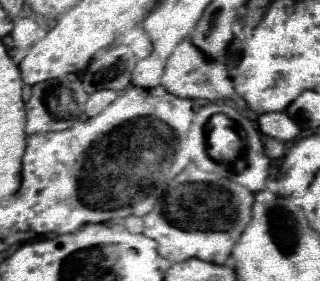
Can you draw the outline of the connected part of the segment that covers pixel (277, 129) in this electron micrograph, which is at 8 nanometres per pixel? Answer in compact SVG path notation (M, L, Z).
M285 112L261 114L257 118L257 128L261 134L283 140L283 142L289 142L289 140L297 138L297 134L299 134L299 126Z

